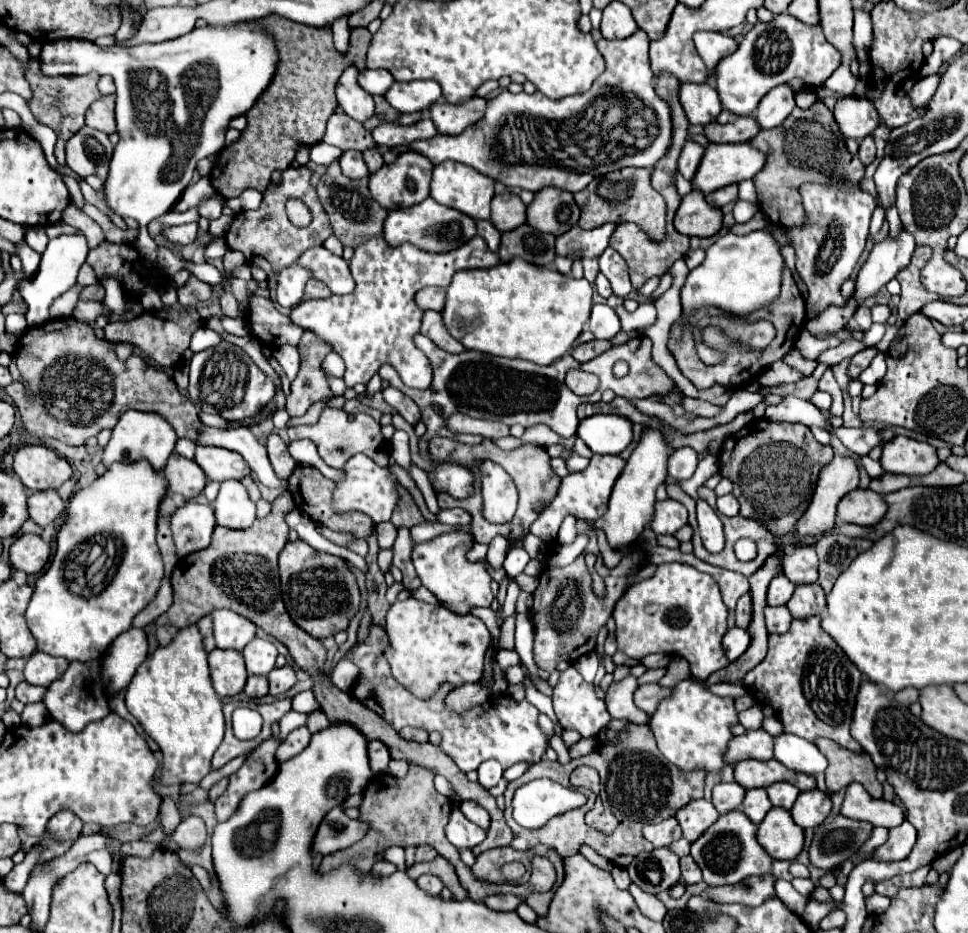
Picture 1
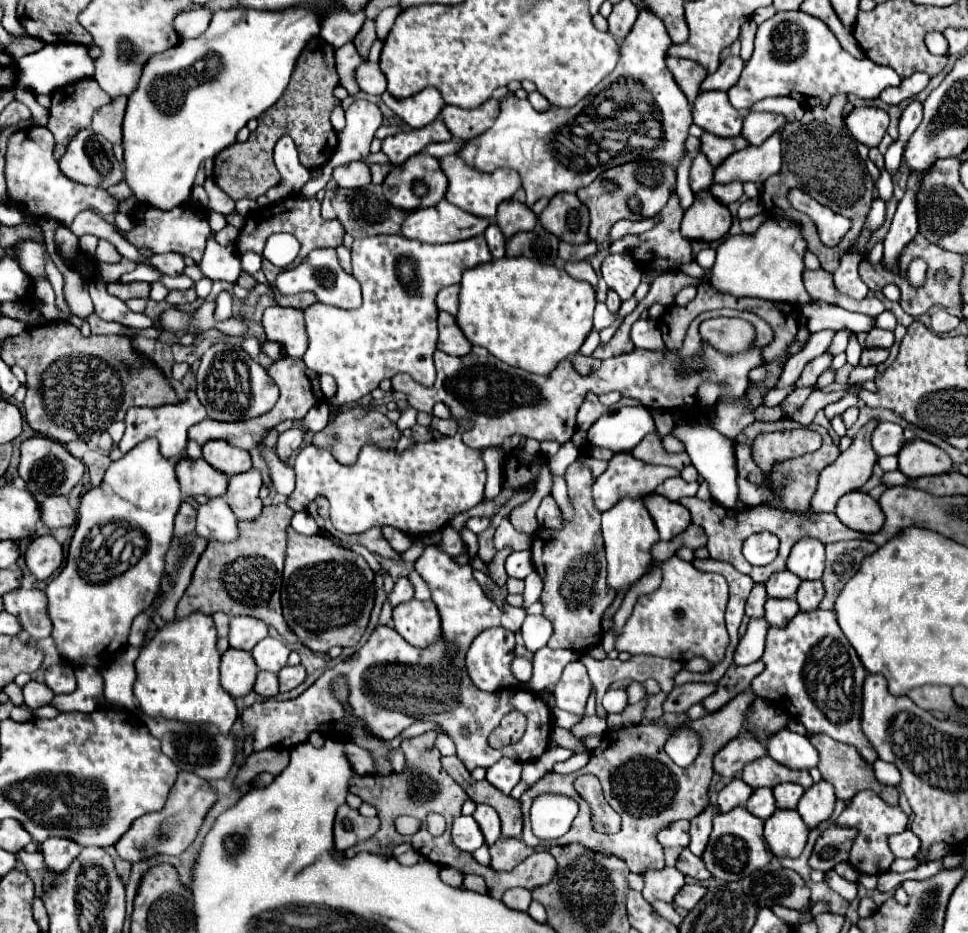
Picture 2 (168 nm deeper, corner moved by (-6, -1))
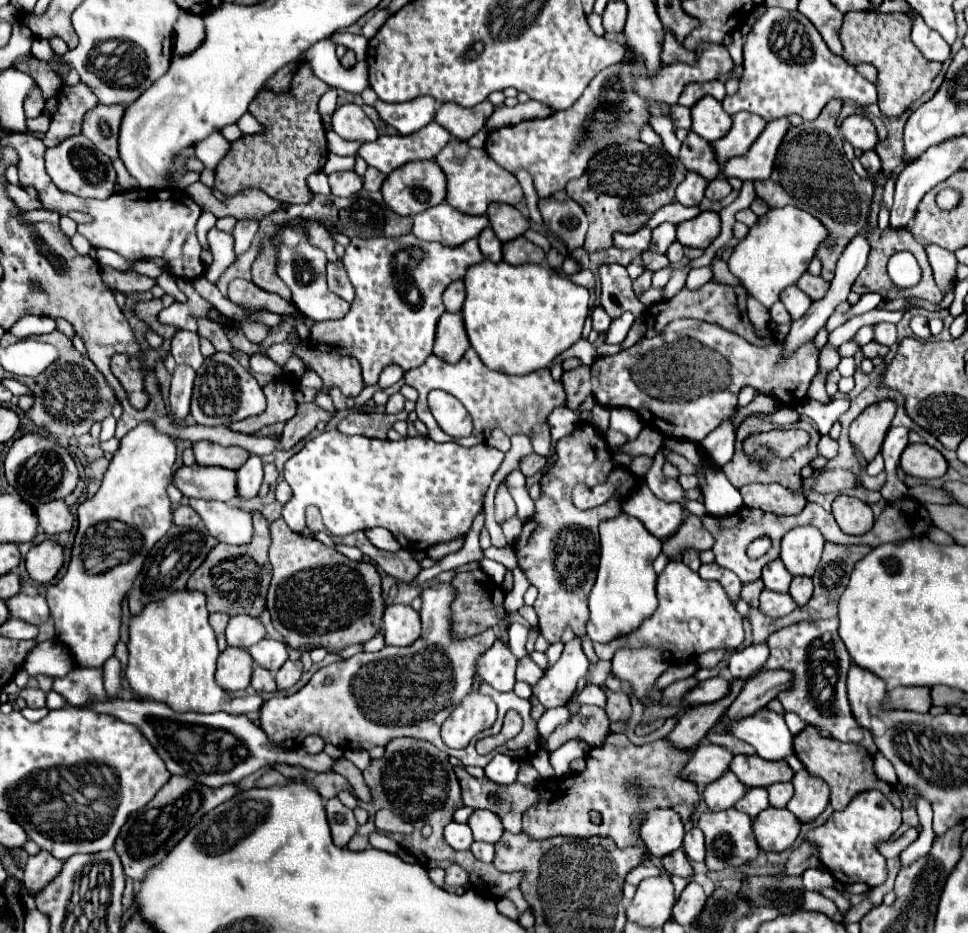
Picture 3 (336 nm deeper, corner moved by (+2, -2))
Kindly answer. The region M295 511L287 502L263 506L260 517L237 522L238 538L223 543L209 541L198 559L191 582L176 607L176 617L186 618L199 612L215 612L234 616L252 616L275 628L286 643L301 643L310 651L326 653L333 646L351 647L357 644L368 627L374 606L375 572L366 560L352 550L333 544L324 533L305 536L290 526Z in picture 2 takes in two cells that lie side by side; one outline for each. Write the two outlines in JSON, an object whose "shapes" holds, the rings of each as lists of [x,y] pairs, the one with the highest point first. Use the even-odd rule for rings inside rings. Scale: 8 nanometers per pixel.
{"shapes":[[[[287,502],[263,506],[260,517],[237,522],[238,538],[223,543],[209,541],[198,559],[191,582],[176,607],[176,617],[186,618],[199,612],[211,615],[215,612],[234,616],[252,616],[275,628],[286,643],[300,643],[298,636],[288,626],[283,616],[281,587],[287,549],[287,530],[295,511]]],[[[289,527],[281,604],[284,619],[300,643],[317,653],[326,653],[333,646],[344,649],[357,644],[374,606],[374,576],[360,554],[333,544],[324,533],[305,536]]]]}

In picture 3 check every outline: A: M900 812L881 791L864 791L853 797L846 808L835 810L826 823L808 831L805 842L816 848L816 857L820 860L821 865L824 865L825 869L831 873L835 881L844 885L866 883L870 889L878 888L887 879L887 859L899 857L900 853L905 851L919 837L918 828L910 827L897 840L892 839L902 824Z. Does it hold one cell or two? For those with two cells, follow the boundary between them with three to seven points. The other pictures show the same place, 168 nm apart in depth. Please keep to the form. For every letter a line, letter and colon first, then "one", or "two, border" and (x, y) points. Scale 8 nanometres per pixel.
A: two, border (891, 838), (878, 847), (878, 850), (886, 859)

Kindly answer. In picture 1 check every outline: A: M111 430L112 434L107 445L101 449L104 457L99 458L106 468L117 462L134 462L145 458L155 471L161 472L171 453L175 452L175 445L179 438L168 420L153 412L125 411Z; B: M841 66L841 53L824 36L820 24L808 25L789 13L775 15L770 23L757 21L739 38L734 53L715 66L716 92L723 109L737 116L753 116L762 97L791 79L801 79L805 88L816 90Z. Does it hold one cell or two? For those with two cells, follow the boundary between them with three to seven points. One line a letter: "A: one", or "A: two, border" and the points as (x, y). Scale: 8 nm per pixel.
A: one
B: one

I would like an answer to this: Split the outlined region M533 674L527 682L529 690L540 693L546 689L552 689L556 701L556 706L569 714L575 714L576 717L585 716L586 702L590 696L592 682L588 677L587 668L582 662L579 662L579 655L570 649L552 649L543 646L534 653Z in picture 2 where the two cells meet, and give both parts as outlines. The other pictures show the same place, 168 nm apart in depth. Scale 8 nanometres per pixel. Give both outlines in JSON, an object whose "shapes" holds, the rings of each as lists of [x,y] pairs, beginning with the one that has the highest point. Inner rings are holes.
{"shapes":[[[[543,646],[534,653],[533,674],[527,682],[529,690],[540,693],[546,689],[553,689],[557,684],[564,667],[572,661],[579,659],[577,652],[570,649],[552,649]]],[[[579,659],[569,662],[553,687],[556,706],[576,717],[585,716],[586,702],[590,696],[592,682],[588,677],[587,668]]]]}

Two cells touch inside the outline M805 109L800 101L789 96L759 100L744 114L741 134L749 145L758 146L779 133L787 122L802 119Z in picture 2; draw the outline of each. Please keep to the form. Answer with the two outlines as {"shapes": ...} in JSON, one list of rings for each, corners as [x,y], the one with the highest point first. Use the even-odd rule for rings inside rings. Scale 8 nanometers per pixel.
{"shapes":[[[[768,97],[766,99],[759,100],[755,102],[751,108],[750,112],[774,112],[777,114],[783,114],[787,119],[787,122],[792,122],[802,119],[806,106],[801,105],[800,101],[785,97]]],[[[750,112],[744,114],[742,136],[746,137],[749,145],[758,146],[779,133],[780,129],[787,123],[783,114],[774,112]]]]}

